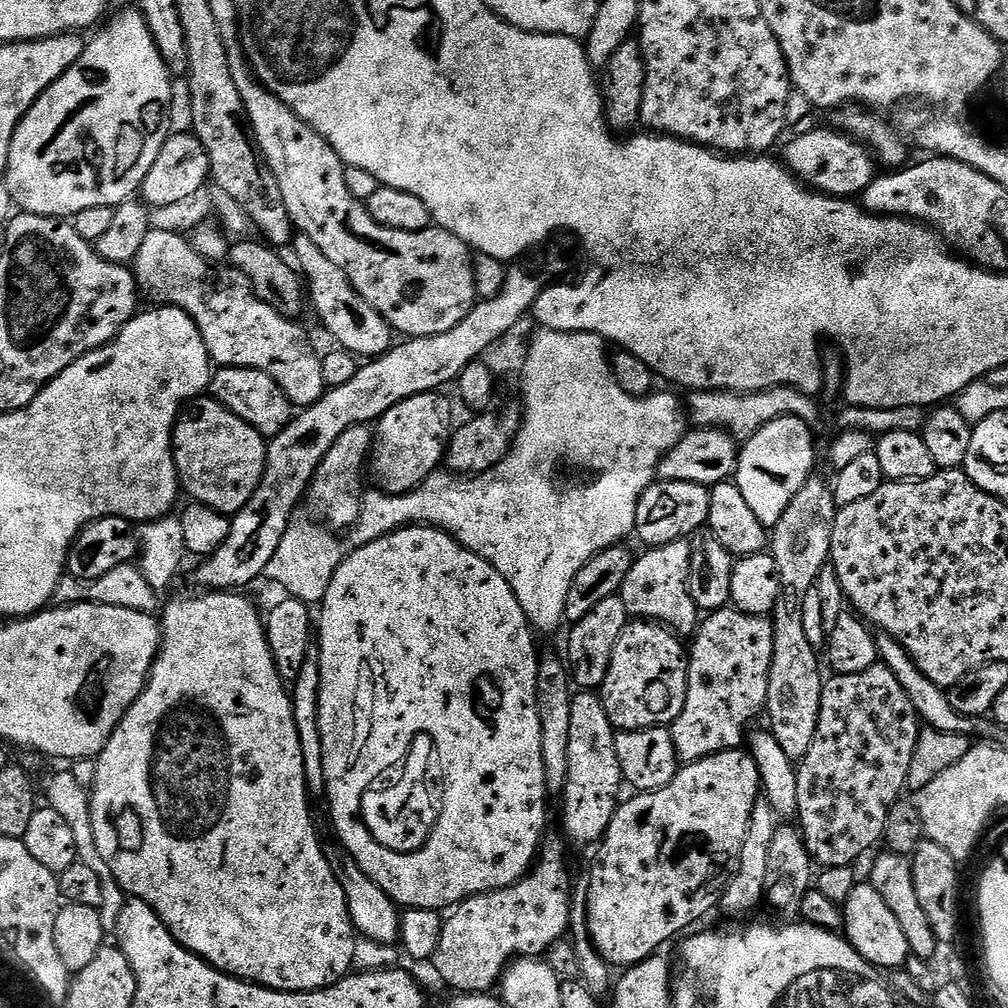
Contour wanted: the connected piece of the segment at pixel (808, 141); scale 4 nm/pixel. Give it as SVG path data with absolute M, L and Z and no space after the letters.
M835 127L812 128L785 143L783 163L789 172L809 189L837 198L863 197L866 186L874 182L878 174L878 161L869 149L858 140Z

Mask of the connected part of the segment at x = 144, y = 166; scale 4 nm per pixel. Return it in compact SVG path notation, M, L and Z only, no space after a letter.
M133 10L133 12L120 12L116 17L114 16L95 33L97 36L92 41L89 39L85 43L84 52L78 58L78 62L74 62L74 66L70 66L70 70L63 72L32 103L30 110L25 114L22 122L16 128L14 138L10 142L6 187L12 196L13 205L21 213L29 216L75 218L82 210L91 210L93 206L116 208L123 204L125 200L133 199L139 193L140 187L144 185L146 174L150 174L150 166L154 166L154 158L158 158L162 146L168 141L170 135L170 129L168 129L168 111L172 108L172 83L174 83L174 77L168 71L166 62L162 62L162 54L158 54L158 46L150 34L148 19L144 17L143 13L139 10Z

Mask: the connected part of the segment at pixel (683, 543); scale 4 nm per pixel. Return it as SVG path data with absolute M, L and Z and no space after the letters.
M685 538L670 542L666 546L641 551L641 556L639 553L633 559L618 593L629 617L663 624L669 632L675 632L681 638L695 636L702 613L696 607L694 598L690 598L688 575L690 574L691 549L691 539Z

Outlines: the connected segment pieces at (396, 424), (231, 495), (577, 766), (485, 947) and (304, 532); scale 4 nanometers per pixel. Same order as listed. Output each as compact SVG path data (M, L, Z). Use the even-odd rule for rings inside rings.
M427 392L426 394L414 395L414 397L408 398L405 402L400 402L398 405L391 407L377 423L373 449L370 453L370 476L371 479L373 476L376 482L375 487L379 491L390 493L392 496L397 496L400 493L408 493L410 490L416 489L425 478L427 478L432 472L437 471L439 466L443 463L443 460L447 455L448 443L451 440L454 431L455 422L453 422L454 416L452 414L452 404L446 397L444 397L444 394L440 392Z
M197 398L187 405L176 417L176 427L172 429L172 457L176 463L176 472L180 475L180 486L185 493L192 495L191 499L198 504L205 504L214 510L225 514L235 514L243 510L246 502L250 502L250 498L254 494L254 490L258 490L258 486L262 482L262 474L266 466L266 454L268 453L268 445L265 437L258 434L258 430L254 430L254 426L250 426L246 422L242 422L242 418L238 418L238 414L234 414L226 406L219 404L217 400L211 398Z
M580 690L573 695L570 706L570 768L564 800L564 832L576 844L592 844L604 835L618 807L616 795L622 789L622 777L616 754L616 733L599 695Z
M545 847L538 859L517 884L510 888L499 888L493 892L479 892L447 913L442 926L442 938L438 938L438 950L434 950L430 967L440 975L444 984L449 984L456 994L473 992L491 993L499 985L505 968L517 958L540 958L548 948L565 939L572 909L573 885L568 885L568 868L556 848Z
M292 523L282 542L278 542L278 551L274 553L274 558L270 558L266 573L267 579L270 578L278 587L285 588L288 591L285 593L291 599L300 600L309 606L319 605L326 598L326 590L330 590L330 582L346 555L346 547L336 537L339 535L319 523L316 524Z

